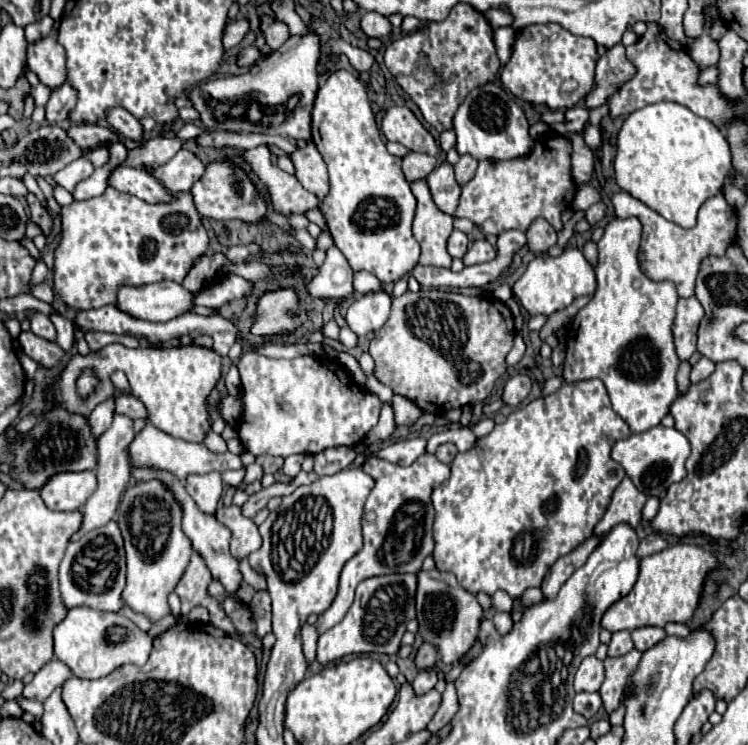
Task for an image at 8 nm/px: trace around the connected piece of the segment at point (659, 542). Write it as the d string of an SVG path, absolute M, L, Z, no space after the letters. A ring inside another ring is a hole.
M661 533L647 535L647 537L641 541L641 545L639 545L637 557L639 557L639 559L641 559L641 557L649 557L649 555L653 555L653 553L663 551L667 545L669 545L669 543L667 543L667 539L665 539Z

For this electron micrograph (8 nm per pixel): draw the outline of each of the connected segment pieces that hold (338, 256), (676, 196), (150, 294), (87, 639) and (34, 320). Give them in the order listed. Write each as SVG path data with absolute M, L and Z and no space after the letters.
M337 247L327 249L327 259L319 275L301 287L309 297L343 299L353 293L353 269Z
M659 101L633 111L617 133L617 185L685 229L697 223L699 207L721 191L731 169L731 149L725 135L711 121L673 101Z
M175 281L121 287L117 299L119 309L145 321L171 321L193 309L193 293Z
M91 607L67 609L67 615L53 629L55 657L65 663L79 679L99 679L121 665L143 665L149 659L153 639L133 621L117 613L103 613Z
M33 313L33 317L31 317L31 331L33 331L35 335L47 339L47 341L55 341L55 335L57 335L53 323L51 323L49 317L43 315L43 313Z

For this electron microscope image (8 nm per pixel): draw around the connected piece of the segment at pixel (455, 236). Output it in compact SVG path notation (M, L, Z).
M453 231L449 241L447 241L447 251L449 251L451 257L459 257L461 259L465 255L465 251L467 251L467 245L469 245L467 235L461 233L461 231Z

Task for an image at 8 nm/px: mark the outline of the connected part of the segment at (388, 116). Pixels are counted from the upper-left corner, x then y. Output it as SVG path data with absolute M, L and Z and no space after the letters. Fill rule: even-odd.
M399 105L389 107L385 111L381 129L389 141L403 143L409 151L427 153L427 155L437 155L439 151L433 135L421 125L421 121L413 115L409 107L399 107Z

